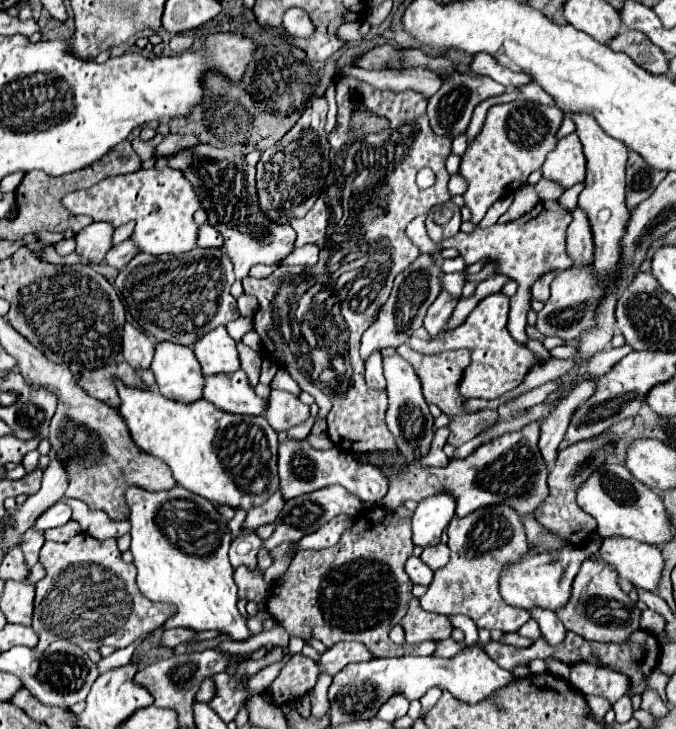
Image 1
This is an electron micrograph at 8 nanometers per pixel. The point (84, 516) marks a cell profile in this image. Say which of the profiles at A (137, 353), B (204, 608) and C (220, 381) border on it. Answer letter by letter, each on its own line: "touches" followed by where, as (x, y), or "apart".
A: apart
B: touches (128, 525)
C: apart

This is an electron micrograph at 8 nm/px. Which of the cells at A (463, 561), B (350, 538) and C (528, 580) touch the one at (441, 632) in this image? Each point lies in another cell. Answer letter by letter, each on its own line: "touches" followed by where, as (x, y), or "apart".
A: touches (430, 611)
B: touches (421, 643)
C: apart

